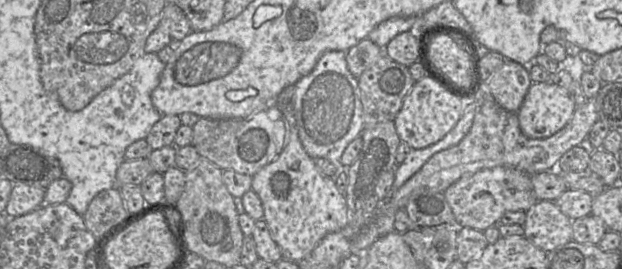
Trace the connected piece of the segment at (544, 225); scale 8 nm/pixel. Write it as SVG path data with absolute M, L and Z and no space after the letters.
M537 201L526 211L523 228L523 236L545 252L573 240L572 220L554 201Z

